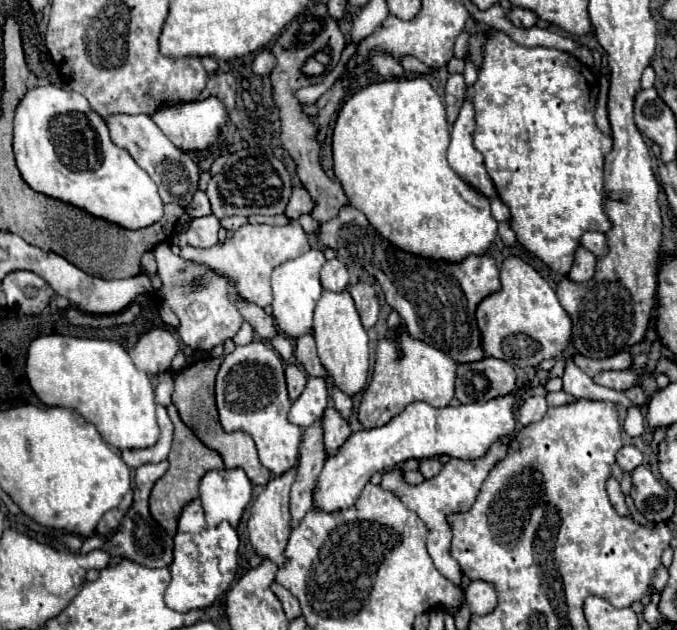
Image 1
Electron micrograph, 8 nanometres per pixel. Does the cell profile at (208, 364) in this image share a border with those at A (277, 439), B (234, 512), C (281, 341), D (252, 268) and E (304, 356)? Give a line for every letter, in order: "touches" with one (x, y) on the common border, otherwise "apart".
A: touches (236, 430)
B: touches (244, 473)
C: apart
D: apart
E: apart

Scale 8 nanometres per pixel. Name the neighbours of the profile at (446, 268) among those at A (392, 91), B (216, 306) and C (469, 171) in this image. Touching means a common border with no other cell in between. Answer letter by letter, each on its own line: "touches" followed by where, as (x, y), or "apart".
A: touches (403, 249)
B: apart
C: apart

